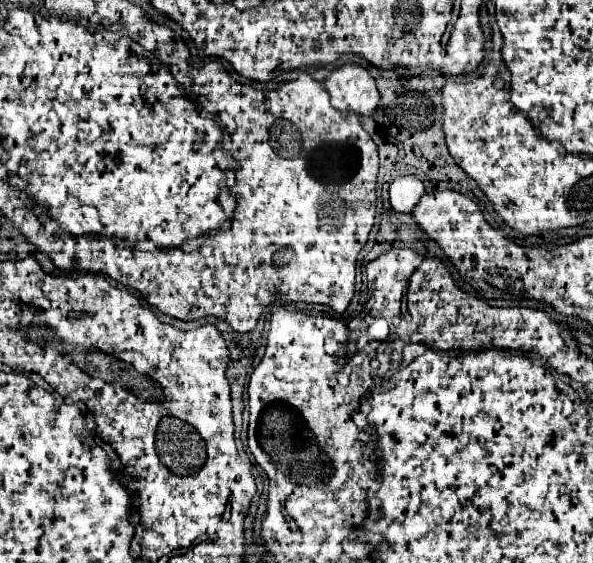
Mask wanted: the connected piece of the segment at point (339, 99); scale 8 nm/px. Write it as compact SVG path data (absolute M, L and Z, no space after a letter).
M345 64L341 70L331 72L325 80L325 88L331 96L331 104L357 116L373 116L379 108L379 92L373 76L355 64Z

